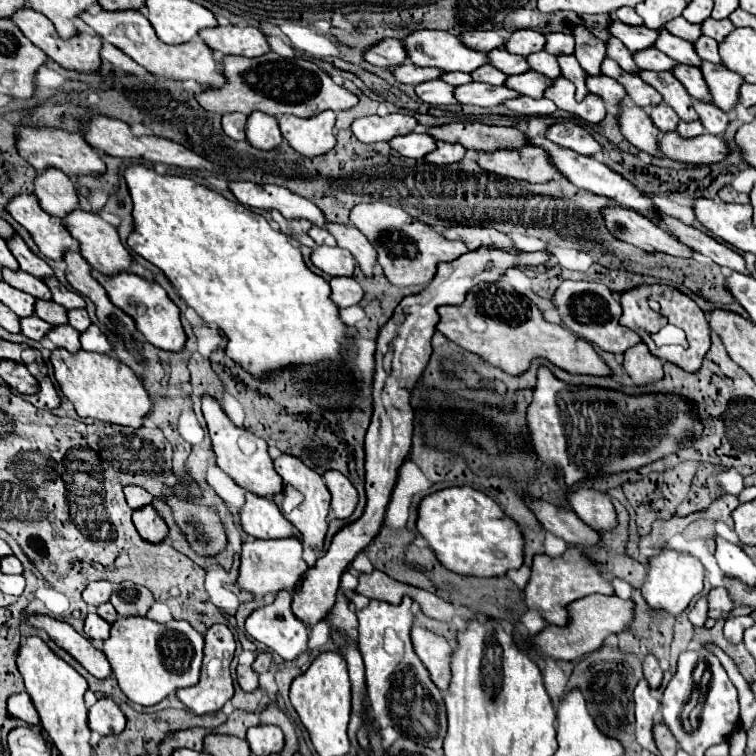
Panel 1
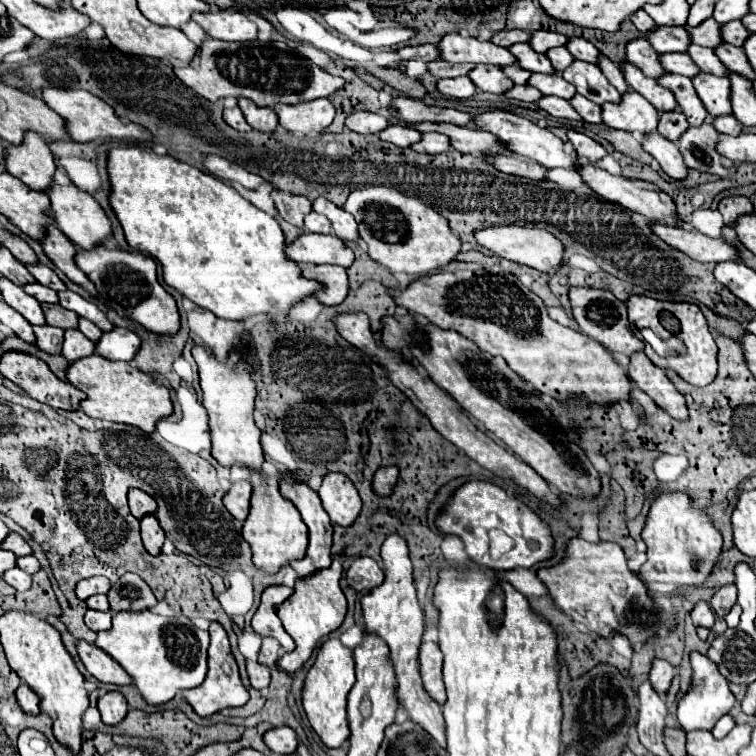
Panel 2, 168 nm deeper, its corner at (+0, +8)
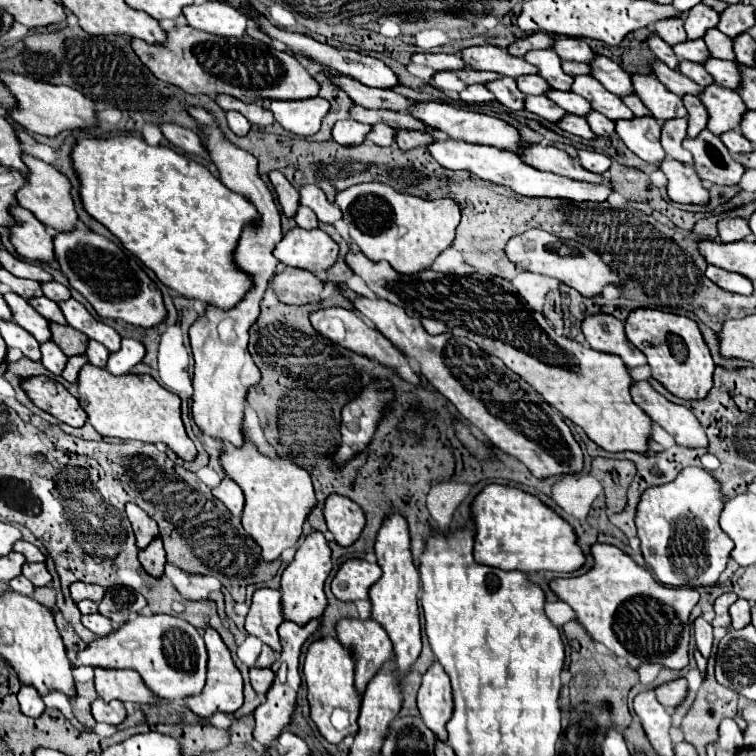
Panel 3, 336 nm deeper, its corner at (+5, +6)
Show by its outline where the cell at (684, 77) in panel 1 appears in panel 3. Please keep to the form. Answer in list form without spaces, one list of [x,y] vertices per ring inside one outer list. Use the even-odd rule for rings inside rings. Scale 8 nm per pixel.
[[[712,84],[710,88],[706,88],[706,96],[702,96],[702,102],[710,112],[708,130],[714,136],[740,128],[740,122],[748,112],[738,92],[726,92],[726,88],[718,88],[718,84]]]

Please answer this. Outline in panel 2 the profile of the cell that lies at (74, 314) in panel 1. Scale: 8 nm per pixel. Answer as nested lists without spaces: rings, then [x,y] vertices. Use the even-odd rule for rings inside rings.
[[[79,318],[79,330],[91,340],[91,342],[97,342],[99,340],[99,334],[101,334],[101,330],[91,322],[91,320],[87,320],[87,318]]]

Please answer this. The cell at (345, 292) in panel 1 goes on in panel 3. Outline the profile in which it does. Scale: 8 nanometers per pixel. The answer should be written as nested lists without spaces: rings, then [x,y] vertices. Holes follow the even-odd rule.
[[[286,268],[272,278],[272,290],[284,304],[320,304],[322,288],[322,280],[300,268]]]

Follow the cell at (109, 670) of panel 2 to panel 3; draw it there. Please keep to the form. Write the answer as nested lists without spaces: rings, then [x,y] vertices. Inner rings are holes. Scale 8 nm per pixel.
[[[96,668],[96,692],[102,700],[122,700],[132,704],[160,704],[162,700],[154,696],[144,684],[144,680],[134,670],[102,670]]]

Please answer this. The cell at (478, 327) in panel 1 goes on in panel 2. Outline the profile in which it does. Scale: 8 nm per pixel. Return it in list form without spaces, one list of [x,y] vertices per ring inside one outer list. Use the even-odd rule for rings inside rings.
[[[439,272],[411,282],[403,292],[391,292],[405,310],[425,316],[443,330],[457,330],[483,352],[501,356],[521,378],[541,394],[565,402],[573,394],[585,394],[591,402],[619,402],[629,398],[629,376],[611,354],[589,336],[561,326],[549,318],[541,298],[513,274]]]

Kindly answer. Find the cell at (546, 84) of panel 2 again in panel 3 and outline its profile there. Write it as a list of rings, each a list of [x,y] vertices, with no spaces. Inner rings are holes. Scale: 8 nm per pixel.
[[[550,90],[550,100],[554,100],[560,108],[564,108],[570,114],[576,116],[588,116],[592,112],[592,106],[578,94],[574,92],[558,92],[558,90]]]

